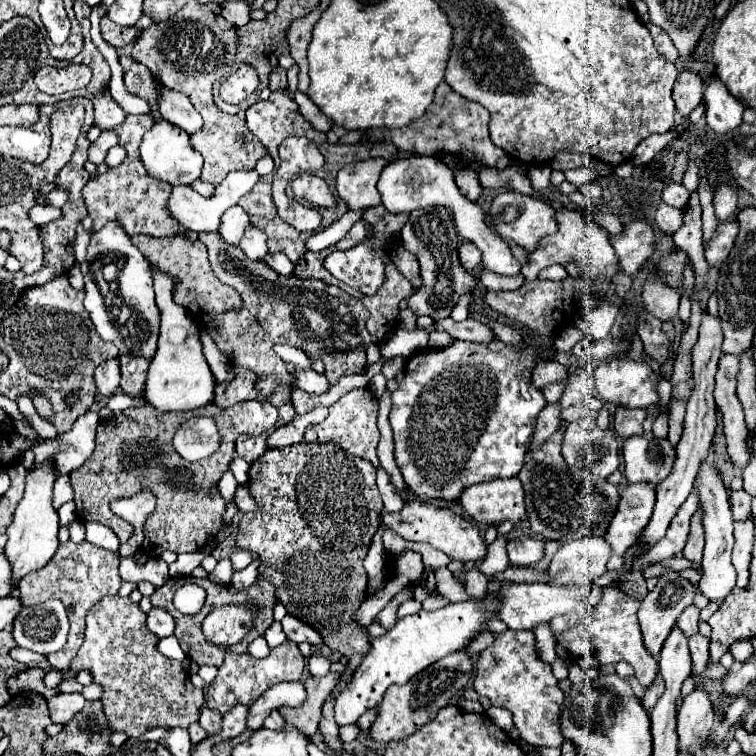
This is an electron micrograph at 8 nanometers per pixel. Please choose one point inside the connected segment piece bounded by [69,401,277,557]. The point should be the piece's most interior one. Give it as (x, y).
(135, 452)

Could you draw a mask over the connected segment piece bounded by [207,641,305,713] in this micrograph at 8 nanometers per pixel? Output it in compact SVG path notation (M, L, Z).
M291 641L281 643L279 647L271 649L267 659L255 659L251 655L235 655L235 653L227 653L223 665L219 667L217 677L213 679L213 683L209 685L207 691L207 707L217 709L221 713L229 711L233 705L243 703L243 705L253 705L259 695L265 693L265 689L269 689L275 683L281 681L299 681L305 669L305 661L303 655L299 651L299 647Z

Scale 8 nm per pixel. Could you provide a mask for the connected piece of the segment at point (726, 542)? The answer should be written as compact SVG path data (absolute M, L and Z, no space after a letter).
M703 461L701 471L697 475L695 487L699 489L699 509L703 509L703 527L705 527L705 551L703 551L703 577L699 581L701 593L709 601L717 601L719 605L733 593L737 571L731 565L731 551L733 551L733 515L729 509L729 497L721 481L719 469L711 461Z

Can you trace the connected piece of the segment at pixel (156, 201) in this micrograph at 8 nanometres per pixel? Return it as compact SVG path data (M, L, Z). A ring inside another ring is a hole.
M127 115L121 125L115 127L119 133L119 145L125 147L127 157L119 167L109 169L95 179L89 179L83 187L83 199L87 207L87 215L93 219L93 229L101 229L107 221L119 221L129 235L147 233L155 237L167 237L179 233L179 223L169 215L167 201L171 195L171 185L165 181L157 181L145 171L145 165L139 157L139 145L143 135L151 129L155 121L149 115Z

